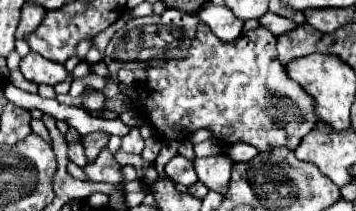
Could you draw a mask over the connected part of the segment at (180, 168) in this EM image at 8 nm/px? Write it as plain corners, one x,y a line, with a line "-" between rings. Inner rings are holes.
179,154
173,160
169,160
169,164
165,166
165,172
177,184
191,186
191,184
197,182
197,174
193,170
193,160
189,160
185,156
179,156

